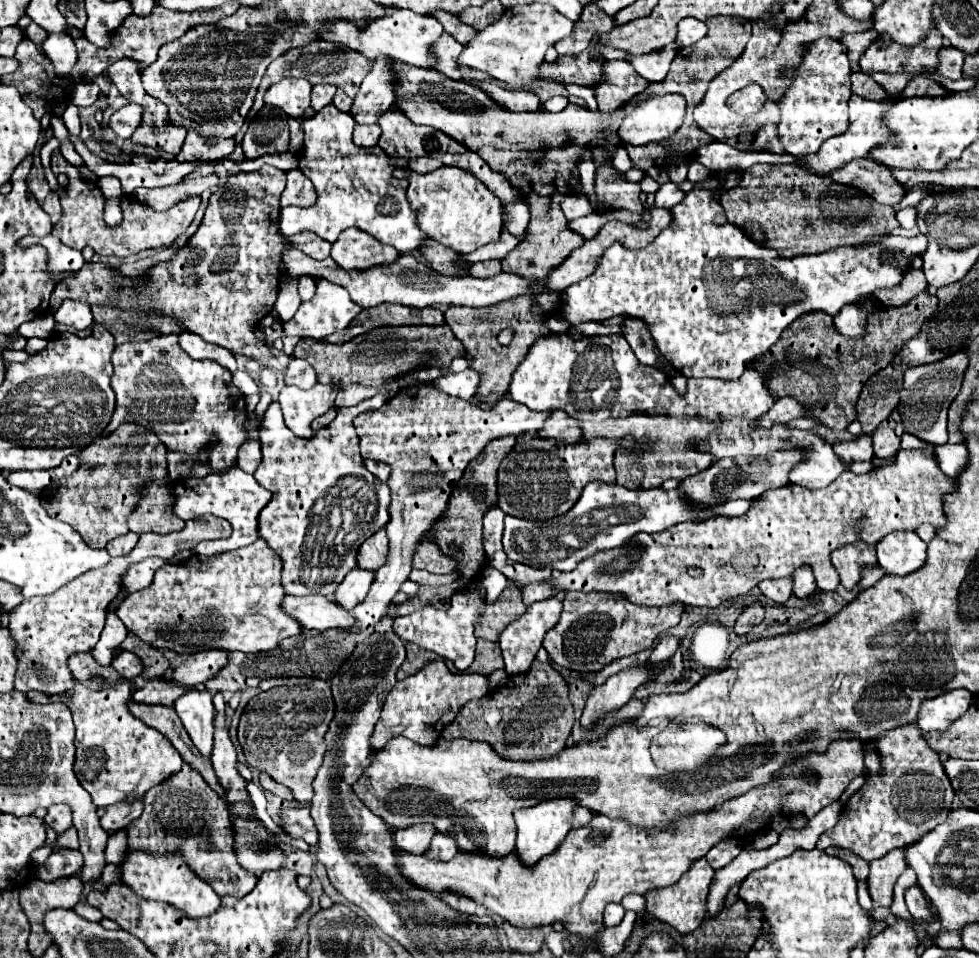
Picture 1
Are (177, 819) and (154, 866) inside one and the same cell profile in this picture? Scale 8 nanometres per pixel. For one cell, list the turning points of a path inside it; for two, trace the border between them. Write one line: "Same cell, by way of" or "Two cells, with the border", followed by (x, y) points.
Two cells, with the border (127, 852), (144, 851), (156, 856), (179, 852), (183, 856), (183, 861), (191, 868), (191, 871), (201, 876)

